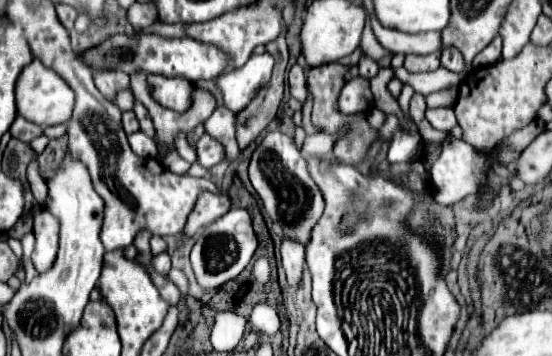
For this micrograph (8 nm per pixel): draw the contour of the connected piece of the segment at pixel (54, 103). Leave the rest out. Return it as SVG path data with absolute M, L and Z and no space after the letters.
M34 58L18 76L18 82L16 82L18 114L22 114L30 122L40 124L40 126L66 124L68 118L72 116L74 104L76 104L74 90L68 86L68 82L64 82L64 78L60 78L60 74L56 74L52 68L44 66L40 58Z

